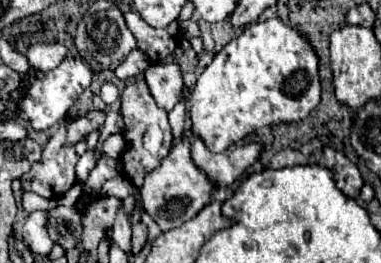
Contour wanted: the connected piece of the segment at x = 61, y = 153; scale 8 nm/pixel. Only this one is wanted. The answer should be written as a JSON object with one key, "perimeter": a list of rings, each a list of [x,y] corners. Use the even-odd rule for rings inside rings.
{"perimeter":[[[63,127],[47,141],[41,159],[31,165],[31,171],[21,177],[23,191],[57,199],[75,185],[75,165],[85,153],[85,141],[75,147],[63,147]]]}

